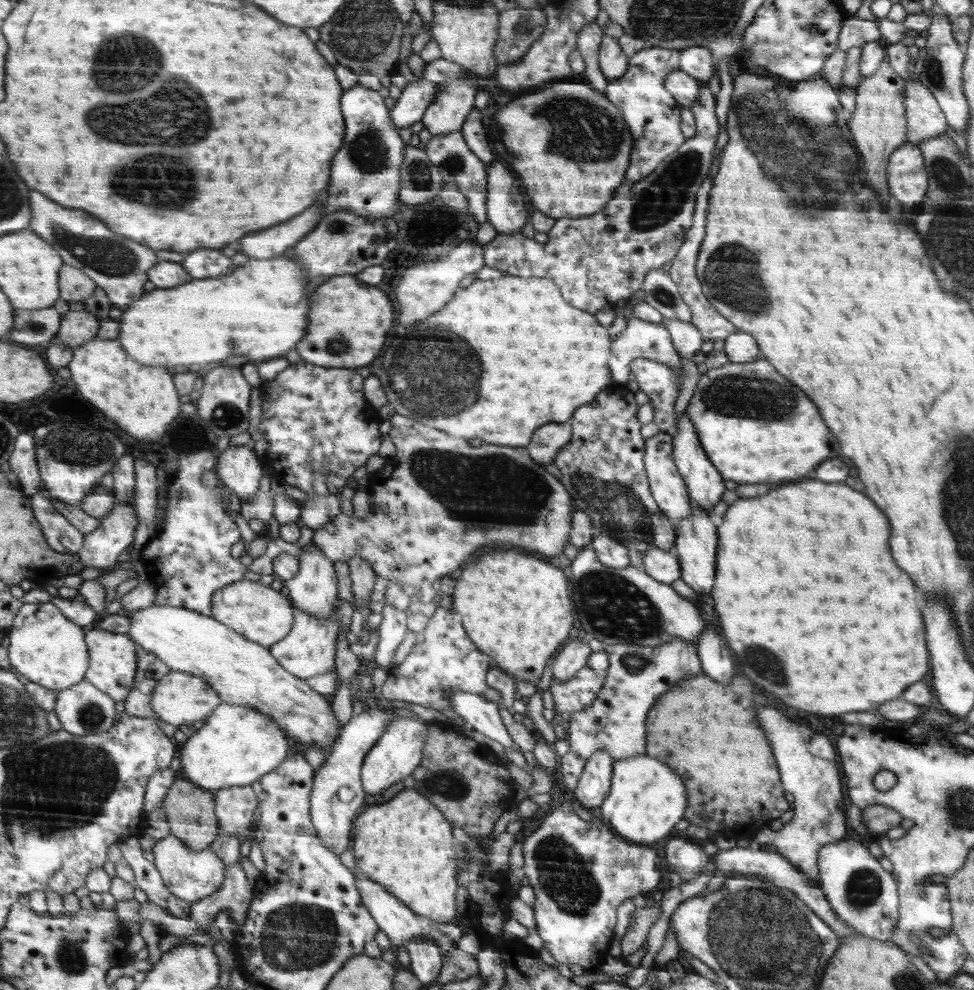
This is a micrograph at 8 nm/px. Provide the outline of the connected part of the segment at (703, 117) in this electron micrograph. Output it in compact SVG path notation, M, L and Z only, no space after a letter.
M699 81L700 84L700 95L696 97L696 101L690 105L690 110L692 114L695 116L695 128L696 132L694 136L687 137L685 144L681 146L680 149L677 149L676 153L670 154L670 156L666 157L664 161L658 165L658 168L654 169L652 173L649 174L644 180L638 182L636 185L632 184L629 186L628 183L622 184L618 190L614 193L614 202L608 202L606 204L606 208L602 210L602 214L595 213L591 216L584 216L579 218L560 218L555 220L555 224L552 226L552 229L547 233L548 241L546 242L538 242L538 238L526 238L526 236L522 236L521 232L517 234L500 234L494 238L490 243L485 246L485 266L488 268L494 268L496 270L500 270L500 272L504 272L507 275L514 275L515 277L522 278L530 278L530 277L538 277L538 278L546 278L557 283L559 287L561 287L561 293L566 294L566 302L570 302L572 306L578 306L580 310L589 311L590 314L596 314L598 310L605 309L606 307L614 307L618 300L630 300L637 290L645 288L645 278L647 274L649 274L650 270L654 268L662 268L666 261L671 261L678 252L678 249L684 243L684 239L686 238L686 234L692 225L692 212L694 212L694 200L696 200L696 190L700 188L702 185L702 181L706 179L706 175L708 174L710 167L712 166L712 151L714 151L714 145L716 145L716 139L718 139L718 118L715 112L715 104L716 99L710 88L708 87L708 83L704 83L704 81Z

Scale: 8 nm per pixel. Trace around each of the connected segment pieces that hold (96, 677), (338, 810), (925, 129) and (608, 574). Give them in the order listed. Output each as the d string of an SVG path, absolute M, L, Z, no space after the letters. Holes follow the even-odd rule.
M92 626L86 640L90 645L91 665L86 679L95 684L103 692L106 692L117 702L128 701L137 686L138 664L138 644L129 634L114 633Z
M386 702L386 709L383 707L366 709L365 712L360 715L355 715L346 725L342 726L340 731L341 736L337 738L336 746L331 748L331 753L322 768L318 769L316 773L314 772L313 792L310 797L310 802L312 803L312 822L314 828L317 830L318 838L320 838L325 847L329 847L331 851L334 851L334 854L342 854L342 852L350 848L350 844L352 843L353 823L365 806L365 794L364 789L362 789L362 781L360 781L361 769L365 764L368 752L372 749L372 746L379 741L384 728L387 728L385 725L392 718L397 717L396 714L387 709L392 709L391 704L388 702ZM344 786L354 792L354 797L350 802L343 802L338 797L338 790L344 788Z
M906 79L904 95L908 142L917 144L947 134L948 120L929 87L918 80Z
M591 544L579 549L571 561L570 576L574 587L573 603L578 613L579 625L589 638L603 642L604 648L618 643L627 647L655 647L674 637L696 645L706 622L702 620L697 606L666 583L658 582L642 567L628 566L617 569L606 566L597 557Z

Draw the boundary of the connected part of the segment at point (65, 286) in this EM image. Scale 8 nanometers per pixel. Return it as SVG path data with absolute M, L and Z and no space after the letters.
M65 264L61 273L61 296L68 302L84 302L94 296L98 284L84 270Z

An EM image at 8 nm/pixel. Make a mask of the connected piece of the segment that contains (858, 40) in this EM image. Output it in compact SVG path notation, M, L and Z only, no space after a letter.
M848 16L845 19L844 28L840 32L840 44L838 50L846 52L854 47L881 40L882 33L878 27L878 21L863 20L857 16Z

